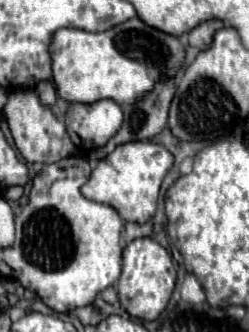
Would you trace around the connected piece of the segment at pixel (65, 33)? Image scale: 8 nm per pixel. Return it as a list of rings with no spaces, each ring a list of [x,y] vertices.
[[[132,18],[106,32],[58,30],[50,52],[58,96],[66,102],[82,104],[94,104],[104,98],[116,104],[134,104],[152,90],[152,84],[176,78],[188,56],[182,38],[146,26],[140,18]]]

